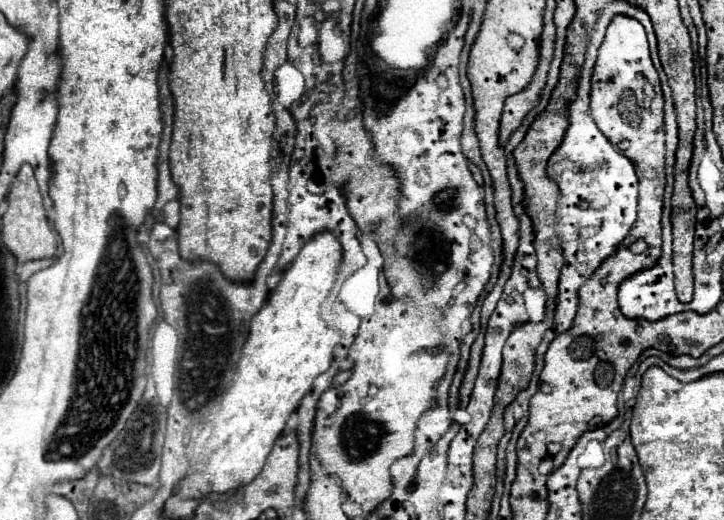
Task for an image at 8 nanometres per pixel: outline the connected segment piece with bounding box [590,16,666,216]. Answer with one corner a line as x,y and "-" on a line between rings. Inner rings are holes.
616,16
600,46
598,60
592,74
592,94
590,110
600,132
616,146
620,142
630,142
630,148
624,150
624,156
634,164
640,194
638,194
638,214
662,216
664,208
664,98
660,88
658,72
650,60
646,32
640,22
634,22
626,16
-
650,82
656,90
650,108
644,108
644,84
-
634,146
634,148
632,148

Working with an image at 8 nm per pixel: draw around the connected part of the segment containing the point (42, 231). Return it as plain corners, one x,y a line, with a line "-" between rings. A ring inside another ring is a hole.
24,164
20,168
20,172
18,172
6,200
8,200
8,210
6,210
4,218
2,218
2,226
4,226
2,228
2,242
4,242
4,246
20,262
23,262
22,264
32,262
26,262
26,260
38,260
38,258
56,262
64,254
62,240
54,226
56,210
53,210
53,214
46,214
44,211
42,194
38,190
38,184
36,184
36,178
34,178
34,168
30,164

